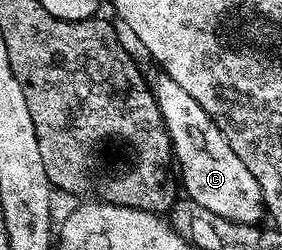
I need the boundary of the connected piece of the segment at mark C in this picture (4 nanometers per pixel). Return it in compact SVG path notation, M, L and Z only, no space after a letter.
M158 71L156 75L153 95L165 120L165 129L169 131L184 195L232 224L261 224L266 215L265 201L251 170L243 166L239 154L231 150L227 138L223 138L219 126L215 126L212 116L205 113L203 106L199 106L199 102L195 102L195 98L191 98L191 94L187 94L187 90L183 90L183 86L166 72Z

